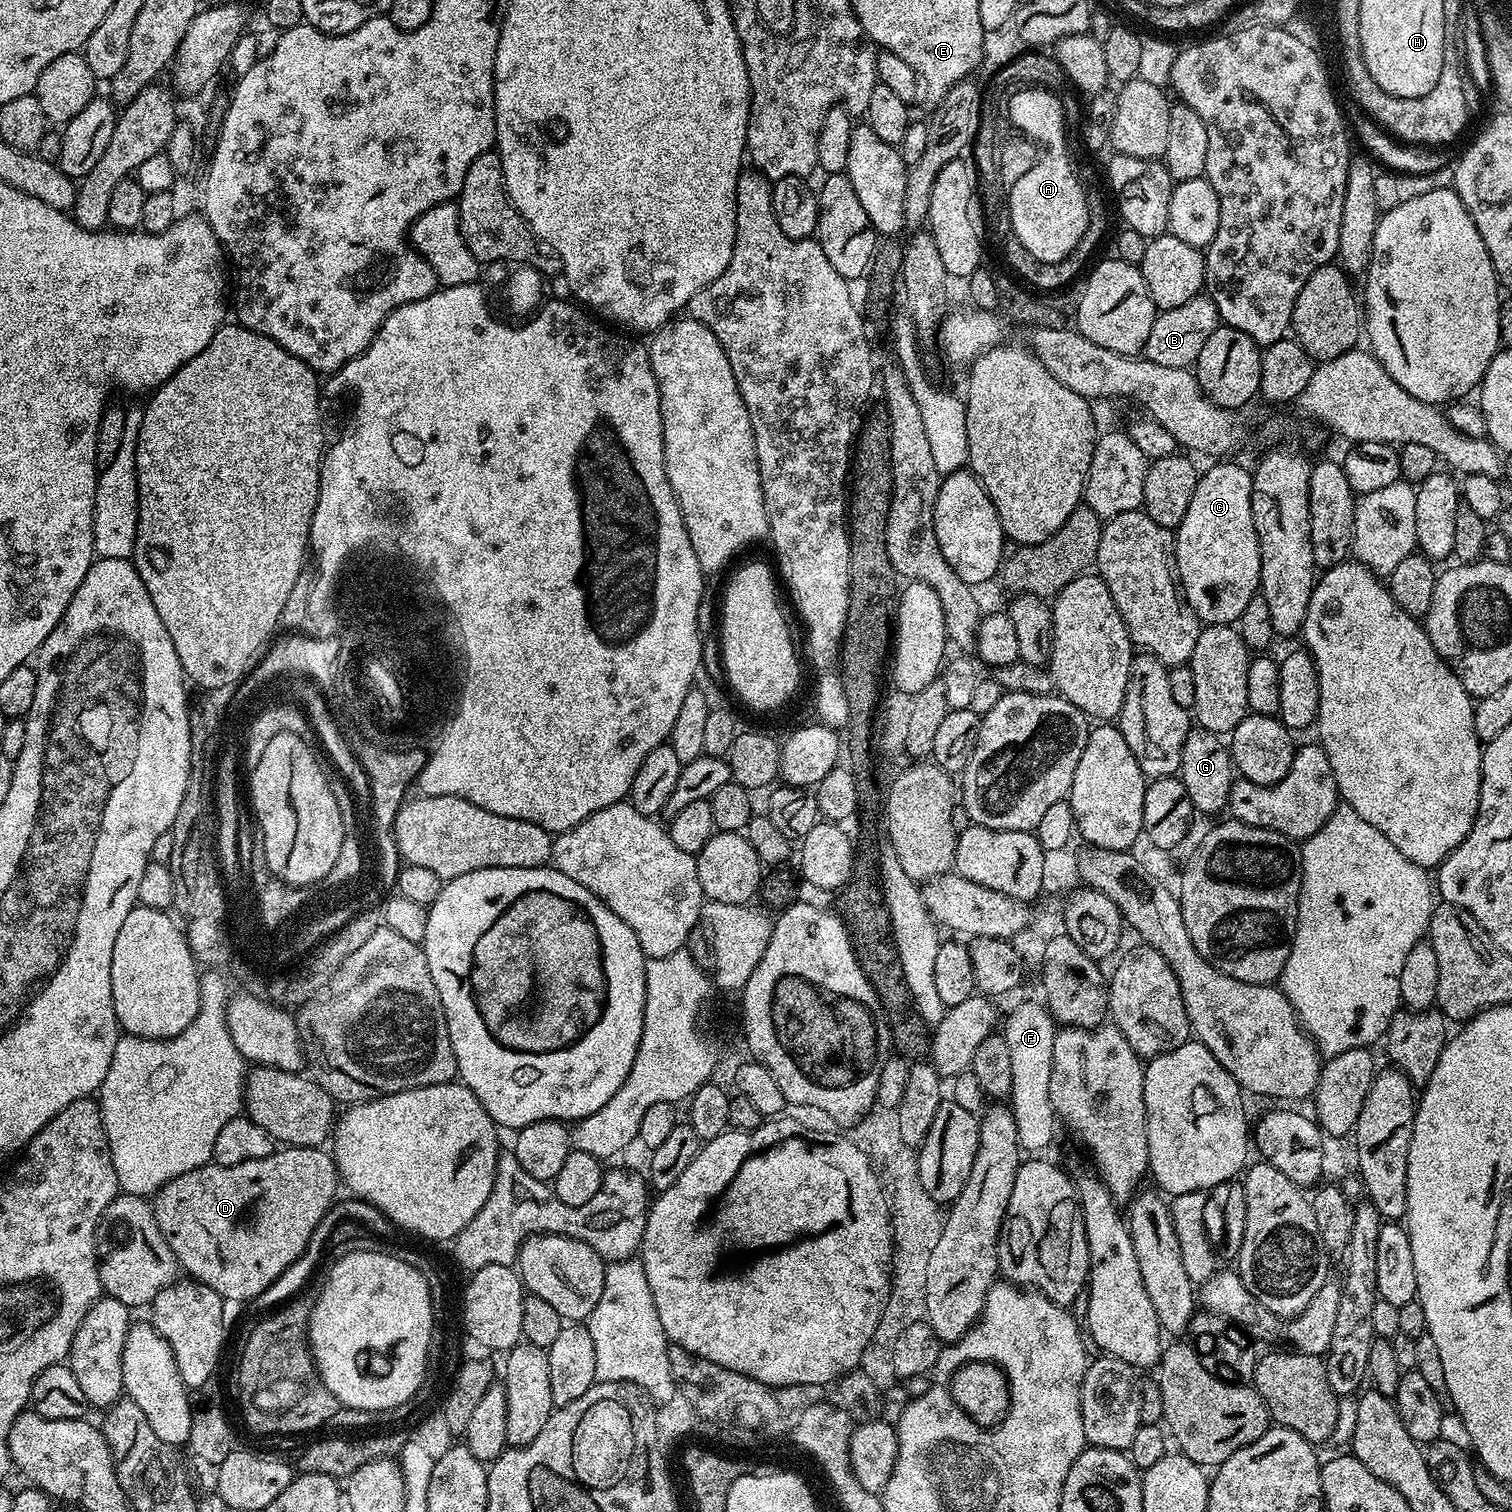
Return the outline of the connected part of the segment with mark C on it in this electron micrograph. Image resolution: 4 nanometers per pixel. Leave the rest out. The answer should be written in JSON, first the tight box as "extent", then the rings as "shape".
{"extent":[1174,462,1260,625],"shape":[[[1216,462],[1213,468],[1203,469],[1202,475],[1194,486],[1194,498],[1190,498],[1190,507],[1186,509],[1186,518],[1174,530],[1174,572],[1178,577],[1179,587],[1182,589],[1183,599],[1196,612],[1196,617],[1205,625],[1231,624],[1239,621],[1242,610],[1260,592],[1260,536],[1254,530],[1254,514],[1252,513],[1252,472],[1244,469],[1240,464],[1224,464],[1228,462]]]}

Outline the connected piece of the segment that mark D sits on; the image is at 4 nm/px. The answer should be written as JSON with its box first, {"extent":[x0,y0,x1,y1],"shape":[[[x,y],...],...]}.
{"extent":[152,1146,340,1302],"shape":[[[284,1146],[274,1150],[266,1158],[240,1162],[237,1166],[222,1166],[215,1162],[209,1162],[202,1167],[186,1171],[186,1173],[180,1174],[178,1178],[171,1179],[166,1186],[160,1188],[152,1198],[152,1205],[155,1221],[158,1222],[158,1228],[162,1231],[162,1236],[166,1238],[167,1245],[170,1246],[177,1265],[183,1271],[185,1269],[187,1271],[185,1273],[189,1277],[196,1279],[200,1284],[210,1286],[225,1301],[246,1300],[246,1302],[250,1302],[258,1297],[264,1289],[268,1288],[272,1282],[276,1281],[284,1270],[301,1256],[301,1252],[305,1250],[312,1232],[314,1232],[328,1209],[335,1203],[336,1197],[334,1196],[337,1190],[340,1190],[339,1172],[336,1168],[336,1161],[329,1151],[321,1147]]]}

